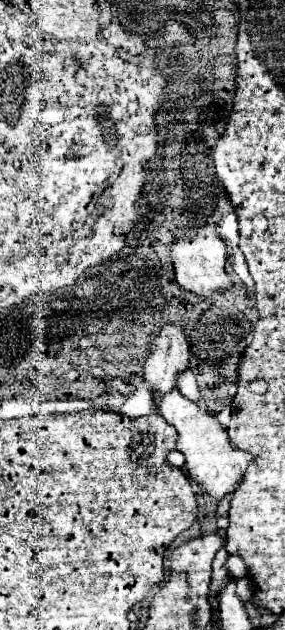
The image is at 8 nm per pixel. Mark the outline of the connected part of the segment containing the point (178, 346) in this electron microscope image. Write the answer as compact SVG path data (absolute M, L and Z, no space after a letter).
M164 324L152 340L144 362L144 378L150 390L168 390L176 386L178 374L188 366L188 342L182 326Z

